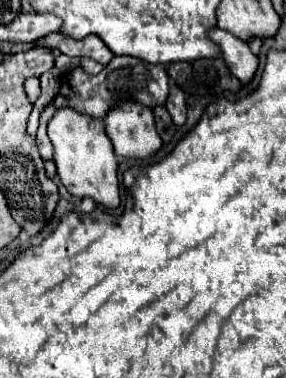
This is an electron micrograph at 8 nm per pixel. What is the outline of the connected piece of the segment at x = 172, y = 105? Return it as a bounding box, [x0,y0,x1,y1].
[165,86,187,128]

